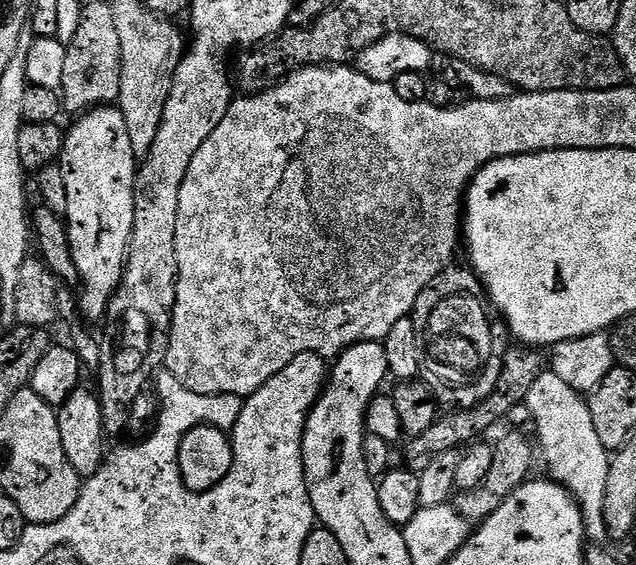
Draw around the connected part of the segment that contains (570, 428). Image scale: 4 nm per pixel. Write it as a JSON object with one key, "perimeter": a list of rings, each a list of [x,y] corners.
{"perimeter":[[[545,370],[530,386],[524,403],[533,426],[536,426],[536,440],[539,449],[540,446],[542,448],[544,460],[551,474],[549,477],[561,487],[567,488],[575,498],[583,514],[585,539],[596,546],[605,545],[608,531],[603,517],[603,503],[611,453],[607,452],[599,441],[585,397],[554,372]]]}

